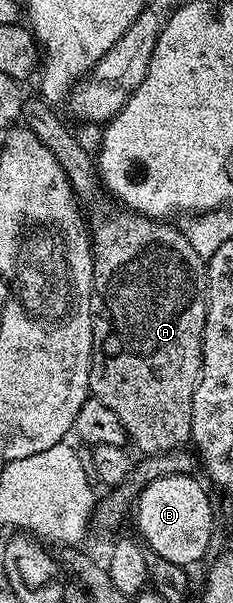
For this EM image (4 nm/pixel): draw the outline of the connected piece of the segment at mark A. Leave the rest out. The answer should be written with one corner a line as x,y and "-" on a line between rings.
28,96
22,104
22,112
20,113
23,125
29,130
33,130
38,136
38,140
46,148
50,148
50,152
54,152
54,156
62,164
64,174
68,178
68,183
72,185
72,192
76,195
81,203
84,202
88,206
92,206
92,210
96,213
96,219
90,222
90,241
92,244
92,275
94,276
94,284
92,285
92,363
90,364
90,380
88,381
88,389
91,397
102,400
102,404
106,404
106,408
110,408
110,412
114,412
114,416
118,416
118,420
122,424
122,428
128,433
128,442
136,445
141,455
149,454
167,454
169,450
179,450
192,437
192,405
194,404
194,388
196,382
200,378
200,369
204,363
204,329
206,328
206,312
208,311
208,293
206,292
206,280
208,272
206,269
205,259
198,256
198,252
194,252
194,248
190,248
190,240
184,235
183,229
175,230
168,220
158,218
148,218
144,214
138,214
135,210
127,208
119,208
115,210
111,206
111,201
104,202
106,199
105,191
102,189
102,183
93,155
86,148
82,148
82,144
78,144
78,136
75,129
70,125
67,126
58,115
55,114
53,107
45,102
39,96

